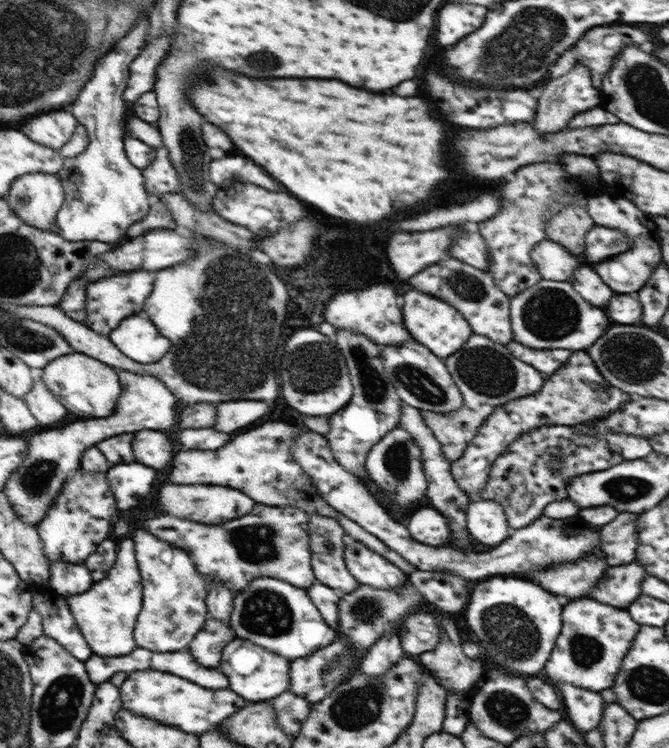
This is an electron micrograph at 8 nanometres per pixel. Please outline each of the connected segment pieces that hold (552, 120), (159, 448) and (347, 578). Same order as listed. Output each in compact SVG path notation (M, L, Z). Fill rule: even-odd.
M576 64L566 75L557 79L551 79L543 89L538 91L538 104L536 104L538 110L536 110L534 120L536 122L534 126L536 126L538 132L556 132L556 130L562 130L574 115L604 103L600 90L594 88L589 72L590 67Z
M140 430L134 433L134 456L136 462L142 462L150 468L170 468L172 464L172 440L168 440L162 431Z
M310 514L310 564L316 582L349 593L360 583L352 576L344 560L346 532L337 519Z

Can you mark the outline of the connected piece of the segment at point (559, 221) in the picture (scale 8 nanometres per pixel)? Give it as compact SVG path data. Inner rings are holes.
M570 205L556 213L546 224L546 238L564 246L572 254L584 252L584 238L594 227L592 217L580 205Z

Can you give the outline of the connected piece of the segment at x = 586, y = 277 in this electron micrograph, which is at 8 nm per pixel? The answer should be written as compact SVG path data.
M578 268L572 276L570 276L570 283L580 293L584 300L602 308L610 302L610 298L614 296L614 292L600 280L600 276L592 270L592 268Z

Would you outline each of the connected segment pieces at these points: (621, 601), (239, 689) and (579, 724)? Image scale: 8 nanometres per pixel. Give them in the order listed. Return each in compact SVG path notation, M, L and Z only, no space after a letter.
M640 562L610 567L610 570L604 572L604 579L590 590L590 594L580 597L626 609L632 600L636 600L641 595L640 584L644 582L646 576L648 571Z
M238 636L226 644L222 652L220 671L228 677L230 688L246 702L268 701L290 691L290 659L286 659L268 649Z
M560 683L558 690L564 698L568 718L572 720L572 724L578 730L588 732L600 724L606 702L599 695L599 692L575 687L568 683Z

